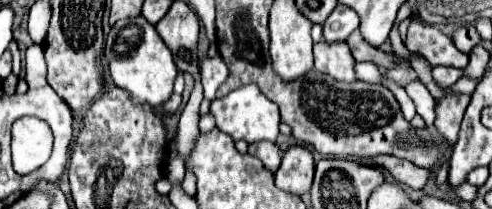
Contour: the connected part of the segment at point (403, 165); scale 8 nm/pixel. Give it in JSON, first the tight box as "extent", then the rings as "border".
{"extent":[372,155,430,189],"border":[[[376,155],[372,157],[372,161],[378,169],[388,171],[396,183],[408,185],[412,189],[422,189],[430,177],[430,171],[416,167],[414,163],[408,163],[406,159],[392,157],[392,155]]]}

